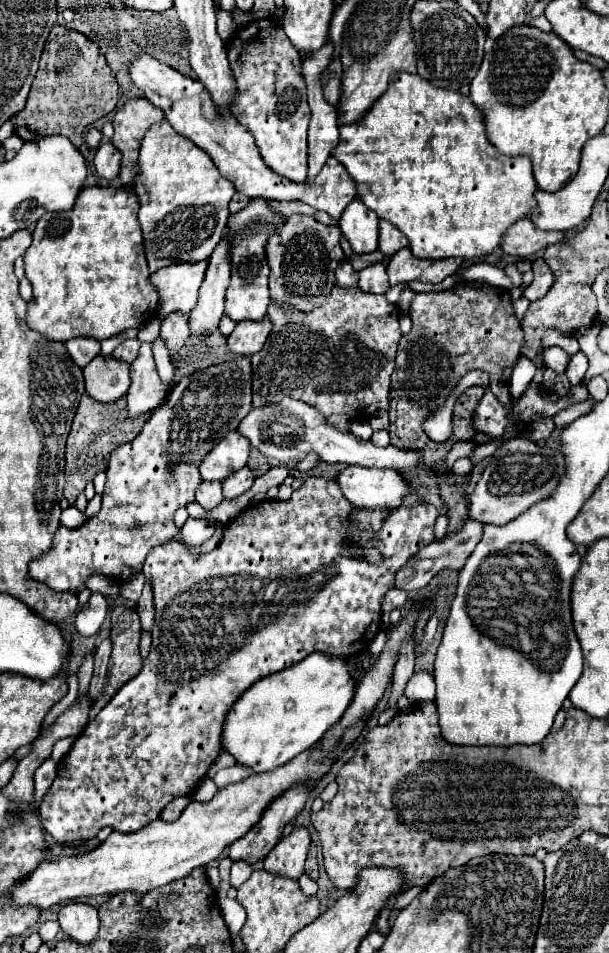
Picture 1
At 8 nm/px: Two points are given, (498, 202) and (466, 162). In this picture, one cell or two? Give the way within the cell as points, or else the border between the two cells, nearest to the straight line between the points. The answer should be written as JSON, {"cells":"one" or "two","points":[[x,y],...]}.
{"cells":"one","points":[[477,170]]}

